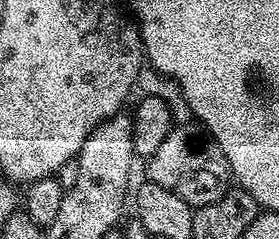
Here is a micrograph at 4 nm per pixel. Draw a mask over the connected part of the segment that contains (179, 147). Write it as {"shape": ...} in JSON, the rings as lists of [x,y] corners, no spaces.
{"shape":[[[195,124],[173,125],[166,139],[162,139],[162,147],[158,147],[153,157],[147,158],[146,165],[147,180],[158,183],[158,187],[166,187],[166,191],[182,195],[182,199],[193,207],[214,203],[230,188],[230,170],[224,152],[203,128]]]}

